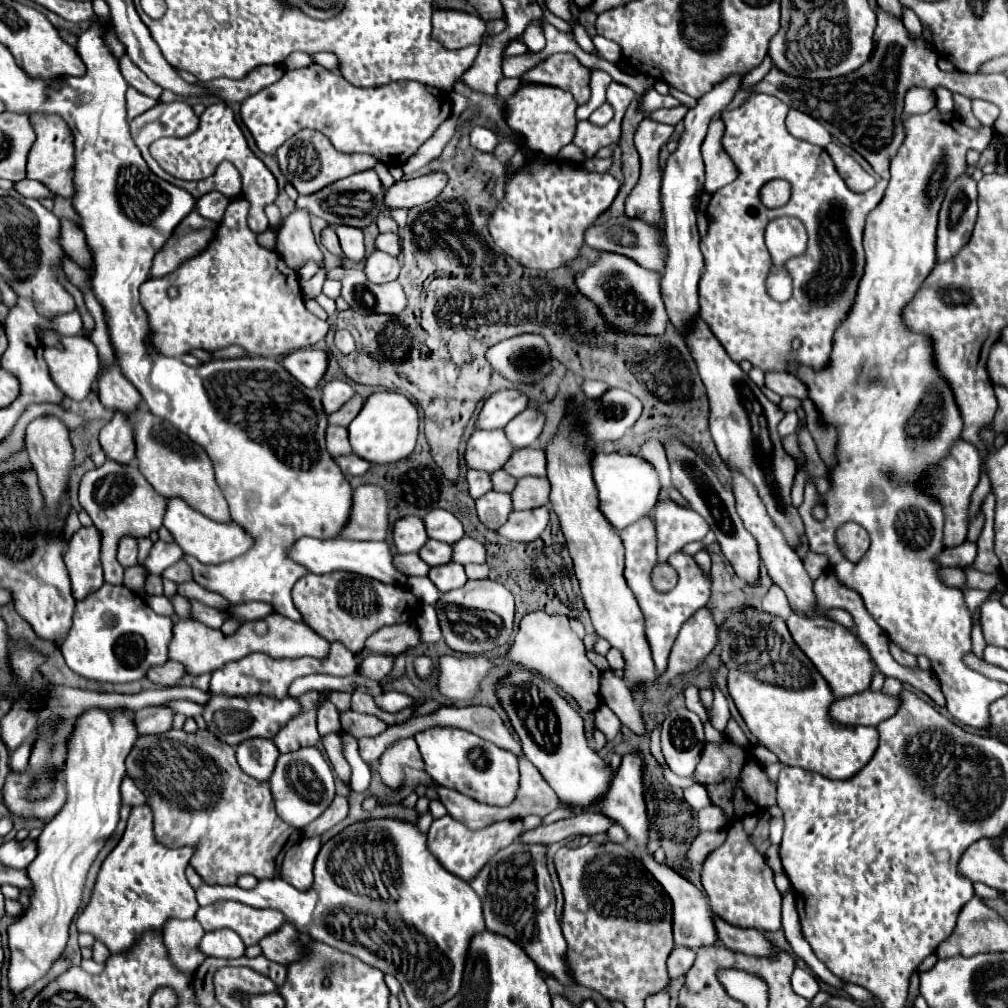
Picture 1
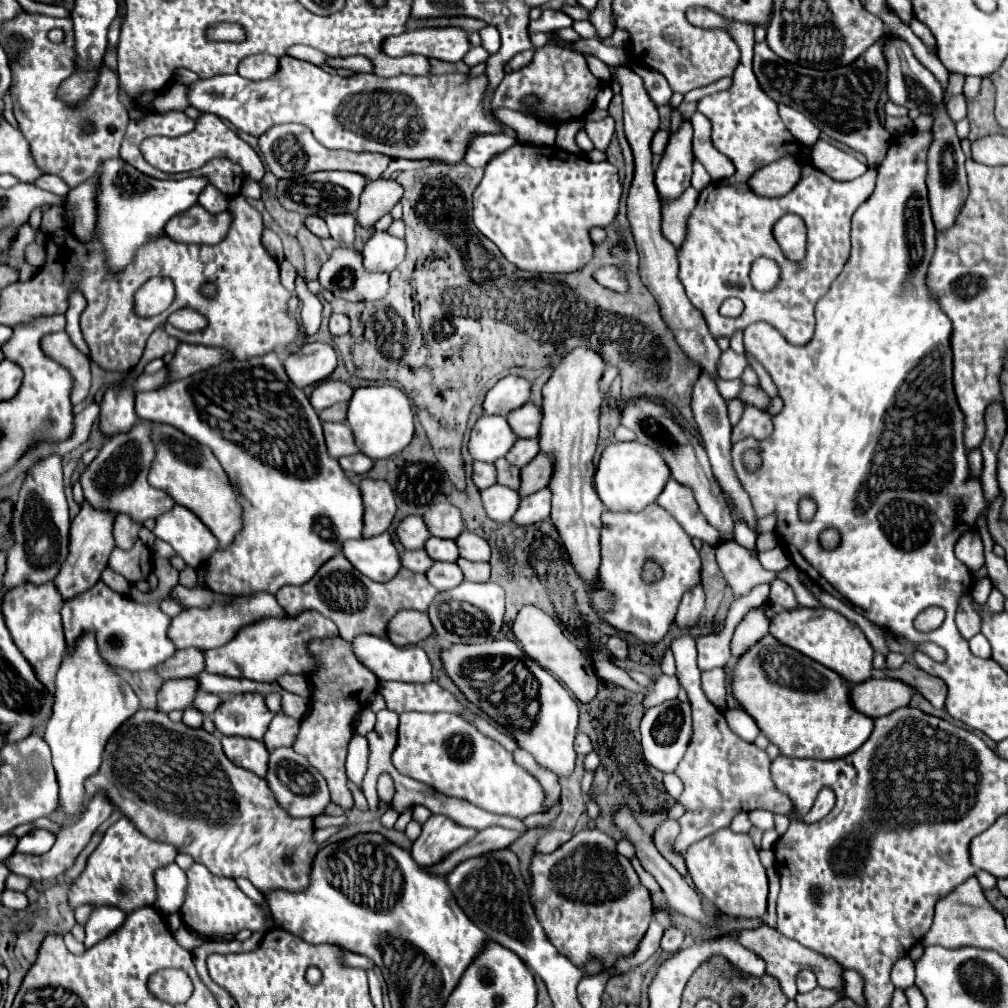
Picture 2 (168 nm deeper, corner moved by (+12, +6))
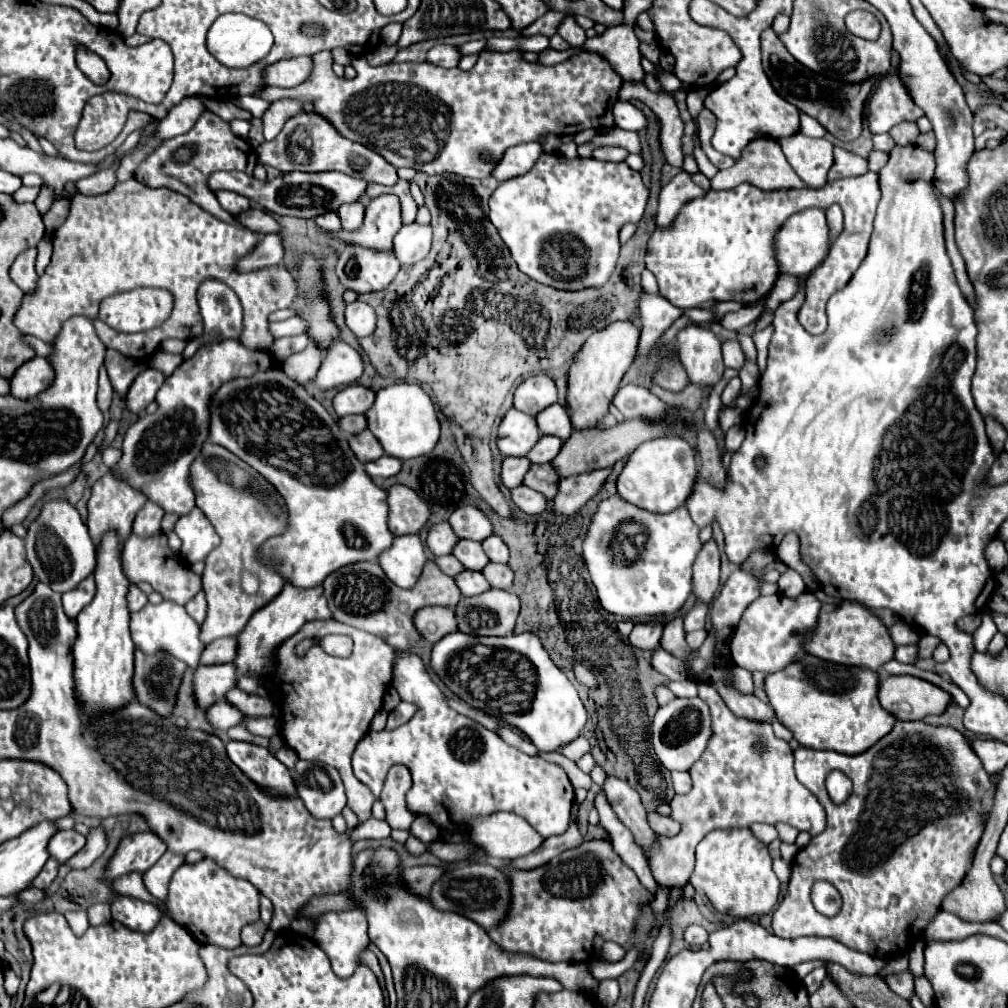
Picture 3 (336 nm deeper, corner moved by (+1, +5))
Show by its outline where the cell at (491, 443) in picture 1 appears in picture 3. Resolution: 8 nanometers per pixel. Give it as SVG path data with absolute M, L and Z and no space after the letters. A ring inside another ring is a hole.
M513 407L499 425L497 445L505 457L523 457L535 447L539 437L541 433L535 417Z

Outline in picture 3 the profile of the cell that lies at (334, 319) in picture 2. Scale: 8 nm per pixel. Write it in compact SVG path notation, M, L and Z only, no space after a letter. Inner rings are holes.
M361 301L349 303L345 309L345 319L349 329L357 335L357 337L367 337L375 331L375 309L371 309L371 305L365 305Z

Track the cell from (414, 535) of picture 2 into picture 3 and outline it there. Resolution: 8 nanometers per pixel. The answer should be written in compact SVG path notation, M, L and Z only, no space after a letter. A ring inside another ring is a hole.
M447 521L433 525L427 535L427 545L435 555L451 555L457 541L459 537L455 537L455 531L451 531L451 525Z

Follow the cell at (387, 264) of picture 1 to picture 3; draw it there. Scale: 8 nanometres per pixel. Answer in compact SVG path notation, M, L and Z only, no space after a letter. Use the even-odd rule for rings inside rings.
M419 223L403 225L395 235L393 253L401 263L407 263L407 265L417 263L423 257L427 257L431 249L431 237L433 237L431 225L419 225Z

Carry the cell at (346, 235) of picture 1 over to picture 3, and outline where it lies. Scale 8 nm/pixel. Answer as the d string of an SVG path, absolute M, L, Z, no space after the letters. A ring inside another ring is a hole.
M355 201L351 205L341 205L337 209L339 217L341 217L341 225L347 231L359 229L363 225L363 213L365 213L365 205L361 201Z

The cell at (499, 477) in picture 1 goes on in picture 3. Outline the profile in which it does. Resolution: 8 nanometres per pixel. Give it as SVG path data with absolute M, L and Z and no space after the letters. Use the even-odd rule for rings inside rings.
M551 463L533 465L529 469L529 473L525 475L523 485L531 487L535 491L541 491L549 501L553 501L555 493L557 493L557 485L559 485L559 473L557 473L557 469Z

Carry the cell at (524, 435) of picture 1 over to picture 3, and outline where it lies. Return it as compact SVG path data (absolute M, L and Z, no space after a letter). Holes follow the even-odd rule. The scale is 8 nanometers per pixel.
M559 403L547 407L539 413L537 425L539 425L539 431L543 435L555 435L555 437L561 437L563 441L567 441L573 433L569 411L567 411L567 407L563 407Z

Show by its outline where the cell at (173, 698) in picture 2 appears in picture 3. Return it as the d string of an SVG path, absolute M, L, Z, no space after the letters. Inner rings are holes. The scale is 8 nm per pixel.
M233 663L201 665L195 671L195 699L201 707L225 699L225 693L237 685L237 669Z

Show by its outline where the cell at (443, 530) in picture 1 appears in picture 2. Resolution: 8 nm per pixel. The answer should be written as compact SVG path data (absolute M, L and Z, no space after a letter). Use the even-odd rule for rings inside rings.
M436 504L424 514L424 522L428 532L438 538L456 538L462 532L462 516L460 510L452 504Z

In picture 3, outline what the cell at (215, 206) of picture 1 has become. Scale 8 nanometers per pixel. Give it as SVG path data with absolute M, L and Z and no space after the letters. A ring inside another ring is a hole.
M219 189L215 195L217 195L221 207L227 209L229 213L233 213L233 215L239 215L239 213L243 213L243 211L249 209L249 199L243 197L243 195L239 195L239 193L231 193L231 191Z

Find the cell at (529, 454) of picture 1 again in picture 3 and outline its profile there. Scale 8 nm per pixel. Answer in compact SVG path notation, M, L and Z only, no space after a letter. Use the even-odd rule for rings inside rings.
M543 435L541 441L527 453L527 459L531 463L551 463L557 457L557 453L561 451L561 445L563 445L563 441L559 437Z

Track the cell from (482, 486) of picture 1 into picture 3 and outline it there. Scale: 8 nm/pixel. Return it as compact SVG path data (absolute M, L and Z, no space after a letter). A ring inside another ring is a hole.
M505 457L501 467L503 485L509 489L519 487L527 469L531 469L531 461L527 461L527 457Z

